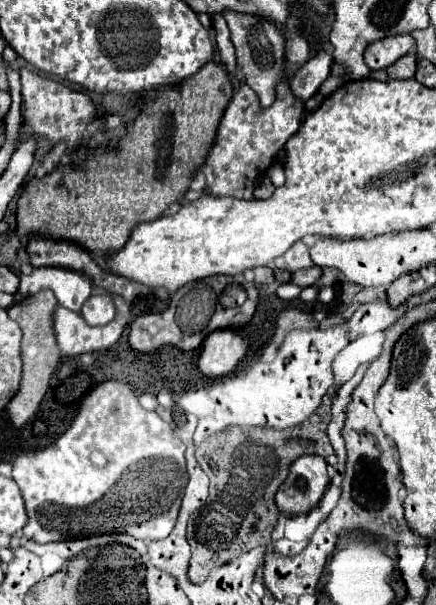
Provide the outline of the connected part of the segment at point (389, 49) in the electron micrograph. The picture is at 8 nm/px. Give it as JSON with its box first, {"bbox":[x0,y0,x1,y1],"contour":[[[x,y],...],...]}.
{"bbox":[364,34,414,70],"contour":[[[410,34],[400,36],[388,36],[384,40],[372,42],[364,50],[364,62],[370,66],[370,70],[382,70],[388,68],[392,62],[402,58],[414,48],[414,38]]]}

